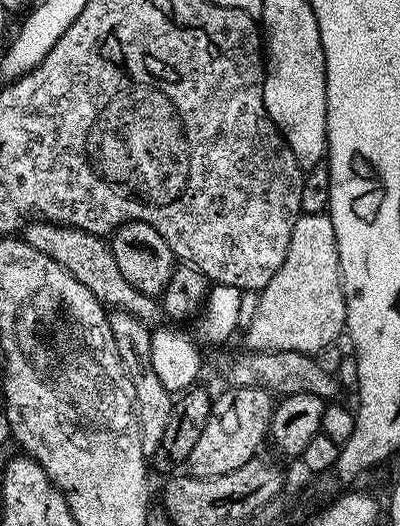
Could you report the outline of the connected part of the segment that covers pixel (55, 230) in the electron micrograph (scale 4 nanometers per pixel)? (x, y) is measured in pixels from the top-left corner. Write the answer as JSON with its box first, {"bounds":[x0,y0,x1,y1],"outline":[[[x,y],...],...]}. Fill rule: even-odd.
{"bounds":[23,221,163,327],"outline":[[[34,221],[25,231],[23,239],[29,246],[55,259],[69,274],[87,287],[101,303],[112,310],[131,314],[150,327],[158,326],[163,319],[160,302],[145,293],[135,291],[116,266],[112,248],[98,234],[85,232],[70,225]]]}

